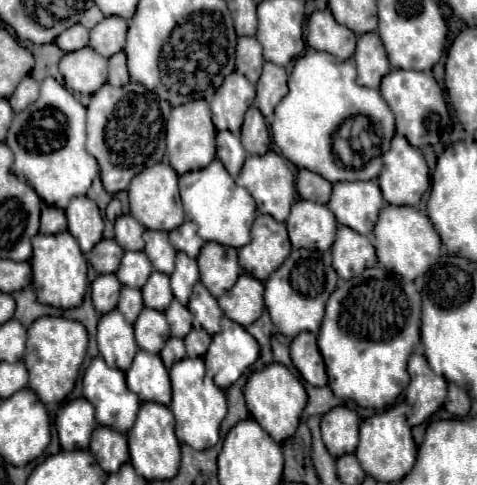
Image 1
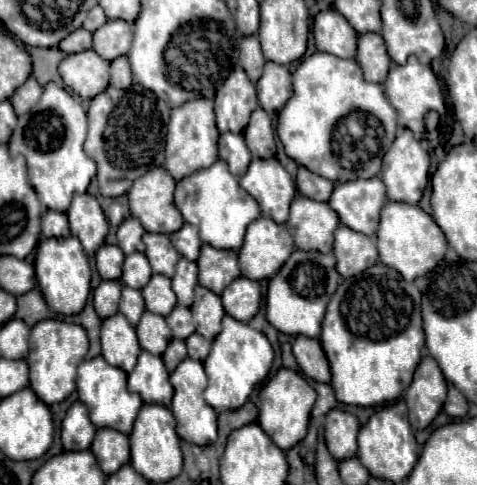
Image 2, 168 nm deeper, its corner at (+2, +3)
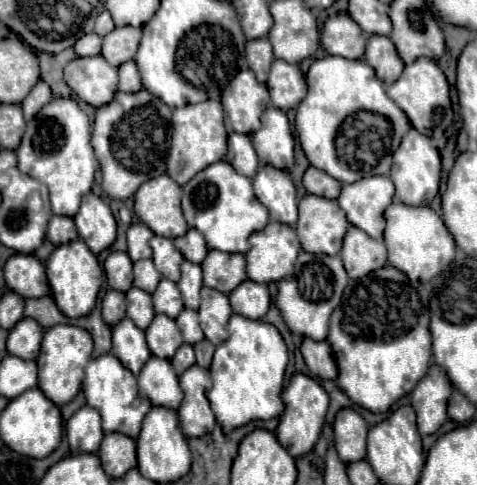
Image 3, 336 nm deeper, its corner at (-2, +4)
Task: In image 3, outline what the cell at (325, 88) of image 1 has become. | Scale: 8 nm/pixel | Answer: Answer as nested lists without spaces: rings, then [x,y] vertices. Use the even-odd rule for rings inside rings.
[[[326,55],[324,59],[318,59],[312,63],[312,67],[306,75],[306,81],[308,81],[308,95],[302,99],[302,103],[298,105],[298,111],[296,111],[296,133],[298,133],[300,145],[310,161],[310,165],[330,173],[334,179],[338,179],[342,183],[354,183],[364,177],[360,171],[352,171],[336,155],[336,145],[334,145],[336,131],[350,113],[370,111],[370,113],[384,115],[392,123],[392,129],[394,129],[392,143],[400,143],[402,137],[410,129],[410,121],[408,121],[406,113],[402,113],[402,109],[398,109],[398,105],[394,105],[394,101],[390,101],[390,97],[386,95],[384,83],[378,81],[374,69],[370,69],[370,65],[366,65],[366,61],[360,61],[360,59],[352,61],[352,59],[344,59],[344,57]]]

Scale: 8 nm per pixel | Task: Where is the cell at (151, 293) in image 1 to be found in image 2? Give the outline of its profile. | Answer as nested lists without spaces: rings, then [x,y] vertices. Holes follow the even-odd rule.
[[[152,274],[150,282],[142,288],[142,296],[146,308],[160,316],[168,316],[176,304],[176,294],[170,288],[170,278],[162,274]]]

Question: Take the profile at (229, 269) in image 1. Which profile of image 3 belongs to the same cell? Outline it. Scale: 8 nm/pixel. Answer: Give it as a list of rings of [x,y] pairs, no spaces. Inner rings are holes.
[[[208,251],[206,261],[202,263],[204,285],[224,291],[226,295],[246,281],[246,261],[244,255],[232,255],[222,251]]]

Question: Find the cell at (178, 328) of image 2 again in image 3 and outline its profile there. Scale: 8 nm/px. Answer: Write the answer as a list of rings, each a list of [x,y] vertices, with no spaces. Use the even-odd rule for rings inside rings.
[[[184,309],[184,311],[178,315],[176,325],[178,325],[180,333],[182,333],[184,343],[194,345],[194,343],[198,343],[198,341],[204,339],[204,333],[202,333],[202,329],[200,329],[198,313],[196,313],[196,311],[192,311],[192,309]]]

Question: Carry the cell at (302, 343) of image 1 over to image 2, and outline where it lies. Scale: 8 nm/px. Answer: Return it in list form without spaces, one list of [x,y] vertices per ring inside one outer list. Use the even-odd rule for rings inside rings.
[[[296,336],[292,344],[292,352],[296,356],[300,370],[308,378],[316,382],[330,382],[330,368],[328,368],[328,362],[326,362],[326,356],[318,338]]]

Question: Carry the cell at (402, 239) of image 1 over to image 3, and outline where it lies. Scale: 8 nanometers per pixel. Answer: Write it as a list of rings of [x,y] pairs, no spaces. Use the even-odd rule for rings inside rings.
[[[394,201],[386,209],[384,217],[386,217],[384,243],[388,247],[388,261],[396,269],[404,271],[412,283],[414,281],[426,283],[434,279],[438,273],[442,273],[442,269],[446,269],[446,265],[450,265],[450,261],[454,261],[456,243],[448,233],[442,217],[428,205],[410,207],[400,201]]]

